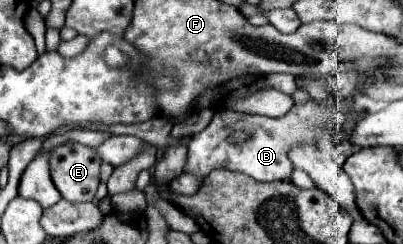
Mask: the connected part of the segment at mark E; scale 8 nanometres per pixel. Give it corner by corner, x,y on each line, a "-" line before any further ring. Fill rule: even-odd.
63,143
49,155
51,181
63,199
71,203
93,201
99,185
101,157
93,147

